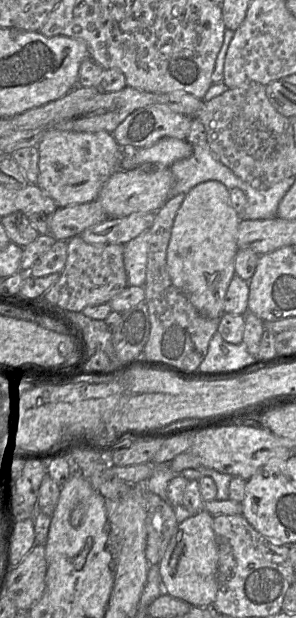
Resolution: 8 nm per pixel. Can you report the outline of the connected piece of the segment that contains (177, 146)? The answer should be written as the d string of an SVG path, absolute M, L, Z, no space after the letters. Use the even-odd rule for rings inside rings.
M165 137L145 148L123 148L131 156L134 165L159 165L170 167L176 161L189 157L193 145L187 140Z

